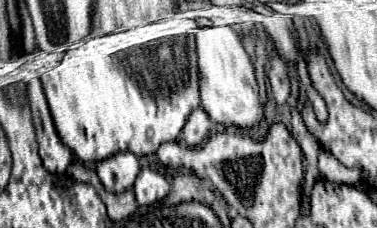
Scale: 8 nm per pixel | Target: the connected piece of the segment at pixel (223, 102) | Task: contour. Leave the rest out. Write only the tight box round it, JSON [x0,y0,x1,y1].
[196,26,264,130]

